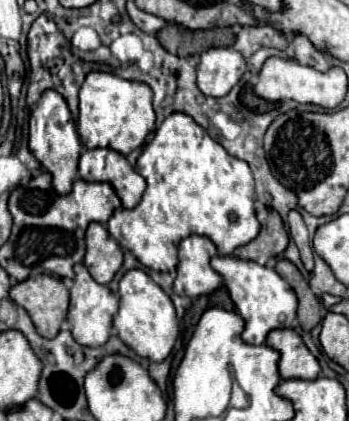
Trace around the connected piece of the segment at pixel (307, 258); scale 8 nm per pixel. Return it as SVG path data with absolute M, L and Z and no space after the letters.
M290 210L288 214L288 226L290 226L290 234L300 250L300 256L302 256L302 262L306 268L312 268L314 266L314 254L312 254L312 246L310 246L310 236L308 236L308 228L306 228L306 222L302 218L302 214L298 210Z

